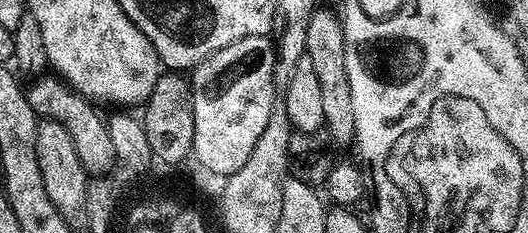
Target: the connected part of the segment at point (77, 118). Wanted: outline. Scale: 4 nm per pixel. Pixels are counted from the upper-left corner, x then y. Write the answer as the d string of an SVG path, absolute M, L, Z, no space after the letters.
M42 74L30 83L33 84L25 87L25 96L27 105L31 105L33 112L38 117L59 121L59 125L63 125L63 129L67 129L67 133L71 133L71 141L75 141L75 153L79 153L79 161L90 172L108 172L108 167L114 166L115 156L111 137L105 128L105 119L93 108L96 106L56 74Z

